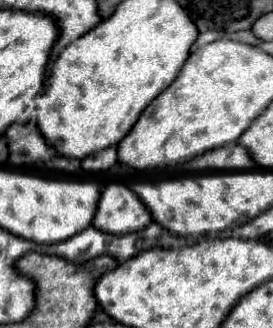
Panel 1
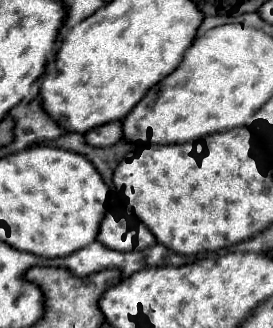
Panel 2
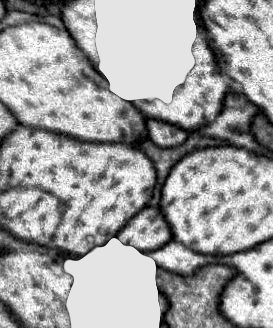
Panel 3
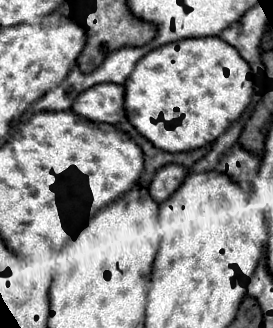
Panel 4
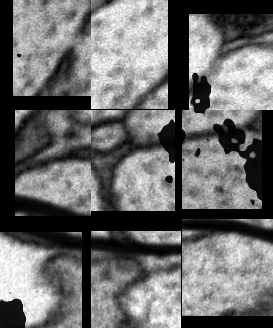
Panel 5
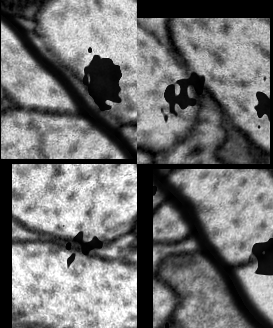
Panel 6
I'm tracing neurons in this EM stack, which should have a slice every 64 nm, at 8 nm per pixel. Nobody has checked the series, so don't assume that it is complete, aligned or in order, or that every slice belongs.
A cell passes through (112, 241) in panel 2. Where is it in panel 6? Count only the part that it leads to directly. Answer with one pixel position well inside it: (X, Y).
(170, 221)

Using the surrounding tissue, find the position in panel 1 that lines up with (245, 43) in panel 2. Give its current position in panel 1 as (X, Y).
(245, 58)

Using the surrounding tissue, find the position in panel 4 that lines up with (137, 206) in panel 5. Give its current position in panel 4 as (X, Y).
(103, 143)

